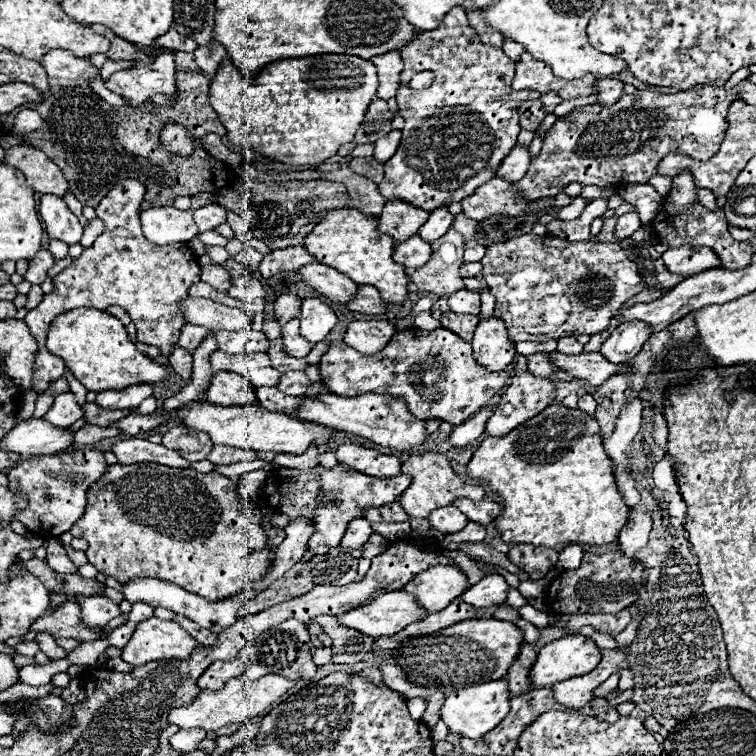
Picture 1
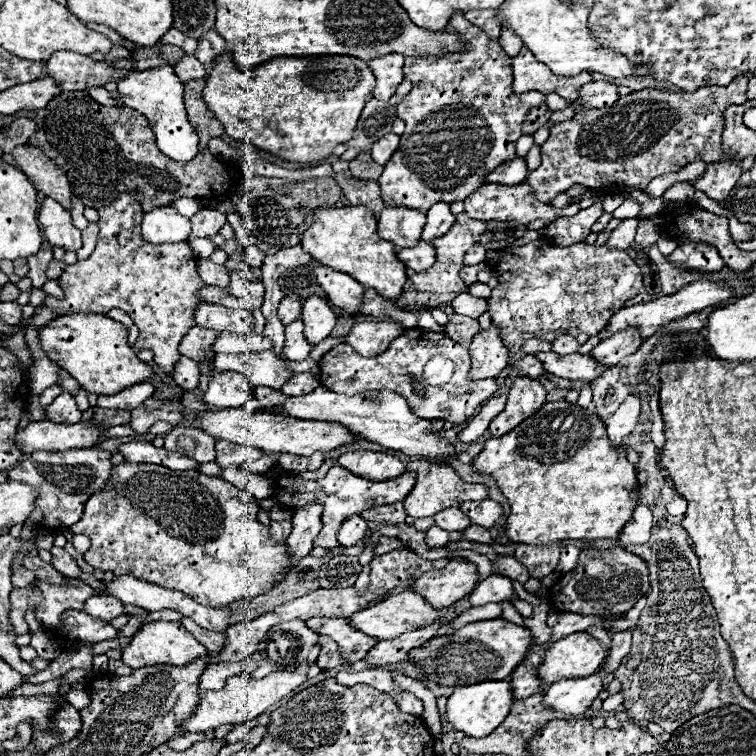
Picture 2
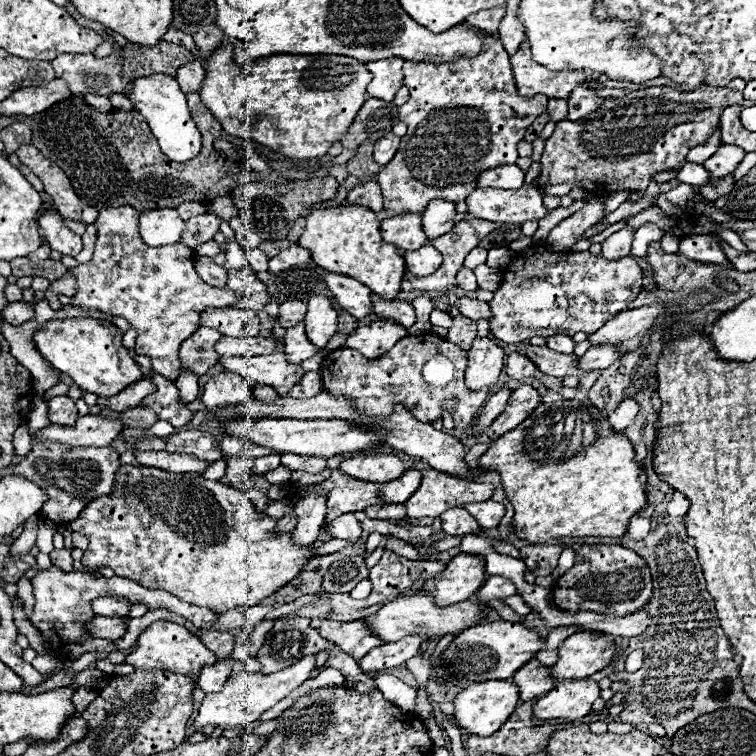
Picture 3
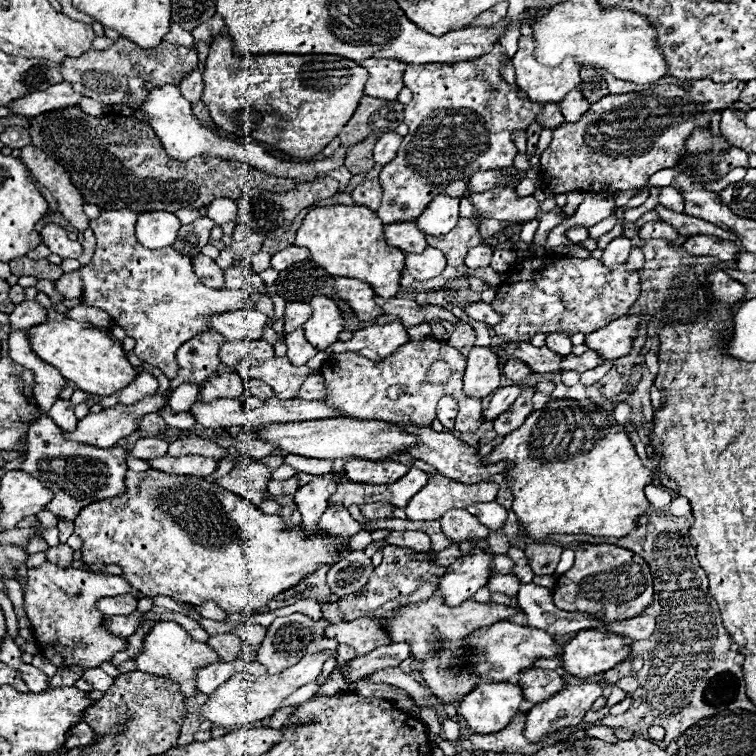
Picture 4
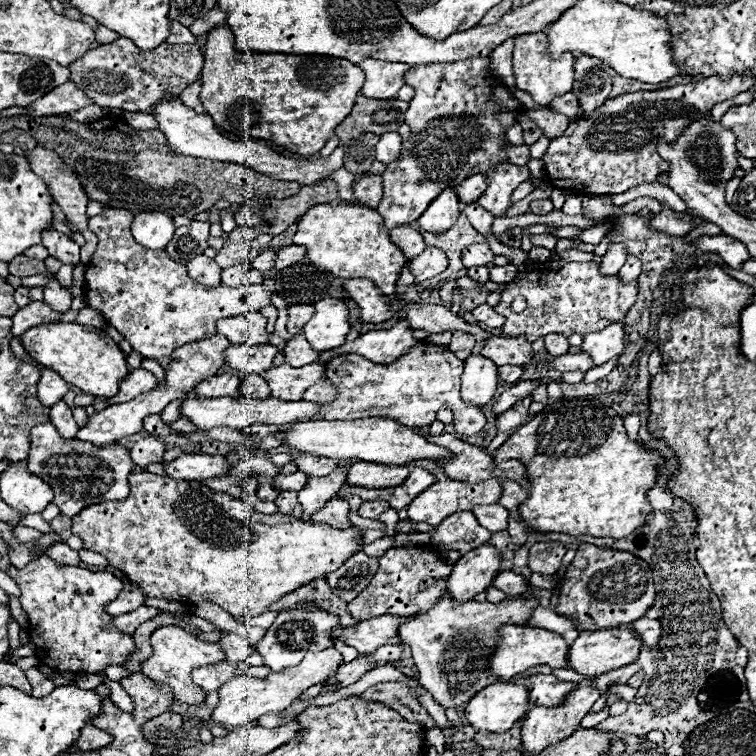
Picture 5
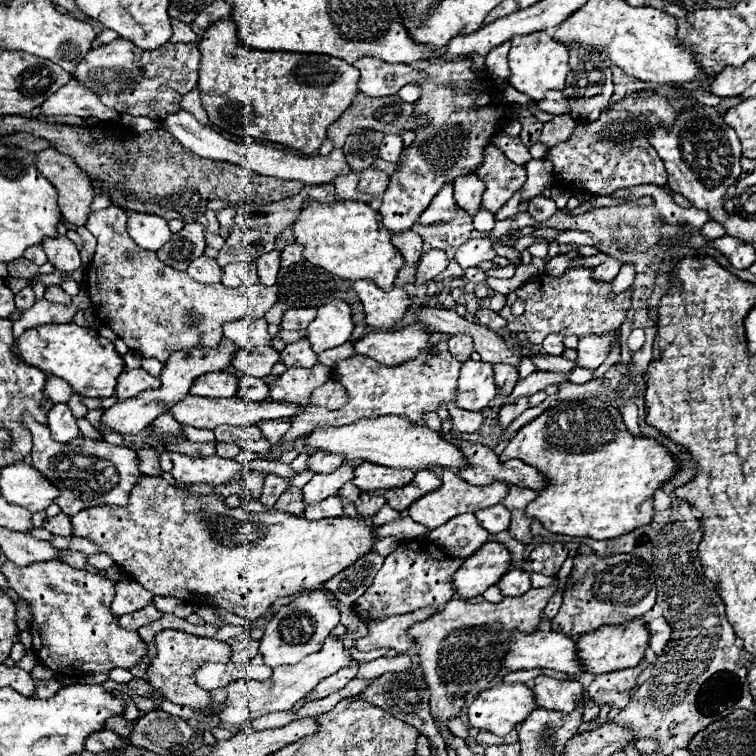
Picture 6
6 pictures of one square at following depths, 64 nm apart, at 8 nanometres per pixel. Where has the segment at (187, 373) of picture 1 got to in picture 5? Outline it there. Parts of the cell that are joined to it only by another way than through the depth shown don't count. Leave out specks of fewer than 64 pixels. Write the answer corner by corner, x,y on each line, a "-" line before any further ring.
176,400
176,402
172,402
172,404
168,404
168,406
164,408
164,412
160,414
160,418
162,418
162,422
164,422
166,426
172,426
172,422
178,420
178,408
180,408
182,402
184,402
184,400

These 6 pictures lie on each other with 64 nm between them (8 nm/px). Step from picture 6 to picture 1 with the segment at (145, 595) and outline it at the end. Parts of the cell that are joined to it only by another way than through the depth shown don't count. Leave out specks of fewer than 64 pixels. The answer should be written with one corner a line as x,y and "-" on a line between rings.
88,596
80,602
82,622
88,626
106,626
112,618
120,616
120,606
106,596

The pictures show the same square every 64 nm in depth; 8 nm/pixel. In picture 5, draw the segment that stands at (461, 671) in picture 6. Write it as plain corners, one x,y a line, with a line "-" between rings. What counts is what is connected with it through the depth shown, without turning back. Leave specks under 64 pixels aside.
508,596
504,602
456,602
452,598
442,598
434,608
418,612
412,620
400,626
398,636
404,644
412,648
412,658
418,666
420,684
432,694
432,698
442,708
460,708
476,692
490,684
492,674
488,674
488,658
500,642
500,628
508,624
528,626
532,612
538,608
540,600
536,596

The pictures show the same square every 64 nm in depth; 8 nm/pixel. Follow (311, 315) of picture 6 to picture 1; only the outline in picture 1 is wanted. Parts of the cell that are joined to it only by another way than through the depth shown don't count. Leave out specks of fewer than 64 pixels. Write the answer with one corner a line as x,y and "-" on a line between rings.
282,294
276,298
276,320
280,324
286,324
290,320
294,320
300,314
300,306
302,300
298,296
290,296
290,294

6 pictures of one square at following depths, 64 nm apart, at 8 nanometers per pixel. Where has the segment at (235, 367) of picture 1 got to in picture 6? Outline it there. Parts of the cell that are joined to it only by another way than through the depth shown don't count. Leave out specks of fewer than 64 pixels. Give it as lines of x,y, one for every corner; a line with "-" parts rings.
316,364
312,368
288,368
276,382
270,386
272,402
296,404
302,408
310,406
312,390
330,380
330,368

